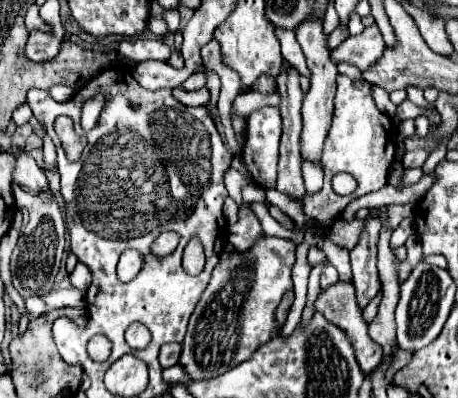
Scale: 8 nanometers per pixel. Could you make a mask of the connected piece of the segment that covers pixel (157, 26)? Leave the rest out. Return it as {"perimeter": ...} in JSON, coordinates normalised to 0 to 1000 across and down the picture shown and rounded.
{"perimeter":[[[338,43],[338,45],[325,45],[323,70],[332,83],[336,83],[343,90],[358,90],[362,83],[369,80],[365,60],[356,43]]]}

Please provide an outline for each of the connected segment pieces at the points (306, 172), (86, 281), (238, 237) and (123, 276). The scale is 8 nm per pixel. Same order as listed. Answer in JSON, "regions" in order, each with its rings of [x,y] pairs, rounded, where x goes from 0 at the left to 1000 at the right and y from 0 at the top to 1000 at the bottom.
{"regions":[[[[662,405],[657,420],[662,420],[662,450],[666,450],[670,485],[692,485],[705,465],[705,425],[679,405],[675,410]]],[[[168,661],[164,681],[151,691],[151,701],[155,701],[155,716],[159,721],[168,721],[177,731],[190,731],[190,721],[199,716],[199,681],[190,676],[190,666]]],[[[531,510],[522,520],[522,555],[509,570],[500,570],[500,611],[509,611],[522,636],[535,636],[570,595],[574,595],[574,575],[570,575],[566,550]]],[[[277,626],[277,631],[269,631],[264,636],[264,646],[260,646],[260,666],[255,666],[255,696],[269,706],[269,711],[277,711],[277,706],[286,706],[312,671],[312,636],[303,636],[299,626]]]]}

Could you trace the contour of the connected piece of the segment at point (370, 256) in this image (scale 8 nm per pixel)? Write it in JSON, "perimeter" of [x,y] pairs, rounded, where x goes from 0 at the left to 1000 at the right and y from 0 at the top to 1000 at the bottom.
{"perimeter":[[[806,550],[797,580],[788,590],[784,616],[766,631],[766,671],[771,671],[771,716],[779,766],[793,781],[806,756],[828,736],[828,686],[823,686],[823,601],[832,580],[832,555]]]}

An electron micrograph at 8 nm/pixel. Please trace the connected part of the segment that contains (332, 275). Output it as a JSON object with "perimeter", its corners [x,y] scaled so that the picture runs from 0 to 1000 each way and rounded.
{"perimeter":[[[714,661],[710,671],[705,671],[705,691],[701,691],[701,731],[710,731],[714,721],[723,721],[723,716],[731,716],[740,701],[736,701],[736,676],[723,666],[723,661]]]}

